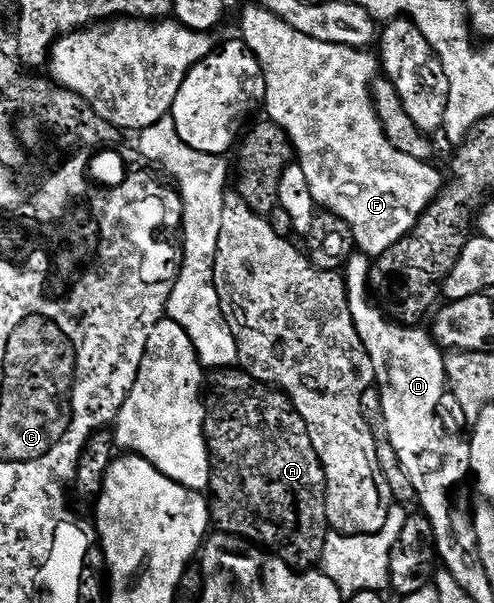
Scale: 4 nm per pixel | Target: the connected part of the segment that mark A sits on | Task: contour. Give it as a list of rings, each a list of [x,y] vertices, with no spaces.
[[[232,367],[210,374],[205,385],[205,435],[207,449],[211,452],[211,488],[209,490],[209,504],[211,506],[211,520],[214,528],[220,533],[227,533],[230,537],[238,537],[256,547],[262,547],[272,554],[281,555],[283,562],[296,571],[311,571],[322,562],[325,551],[325,539],[329,532],[327,523],[327,480],[323,464],[319,462],[317,451],[313,451],[313,439],[309,439],[309,431],[305,419],[301,419],[299,412],[293,407],[290,397],[278,387],[266,385],[243,372],[242,368]]]

